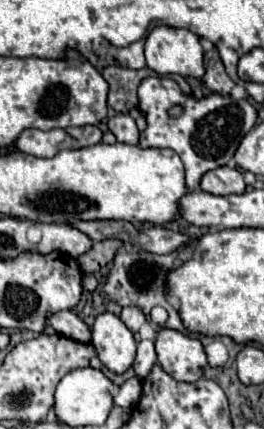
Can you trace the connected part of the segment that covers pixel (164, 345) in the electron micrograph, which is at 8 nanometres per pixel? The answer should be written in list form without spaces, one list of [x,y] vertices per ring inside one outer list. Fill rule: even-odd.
[[[172,328],[158,330],[156,354],[162,370],[180,382],[196,382],[208,364],[202,342]]]

